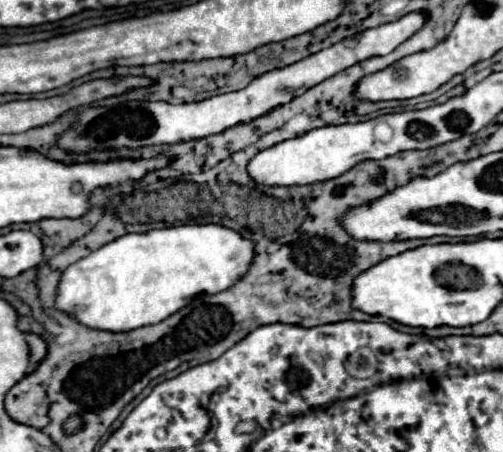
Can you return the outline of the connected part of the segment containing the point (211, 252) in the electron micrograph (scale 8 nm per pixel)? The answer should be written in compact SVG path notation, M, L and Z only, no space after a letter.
M215 223L129 233L79 259L63 273L57 309L91 329L131 331L155 325L201 293L215 295L233 287L249 271L253 251L251 239Z

